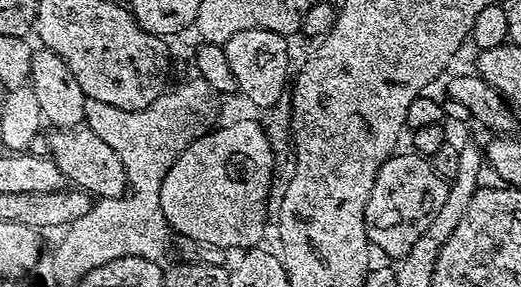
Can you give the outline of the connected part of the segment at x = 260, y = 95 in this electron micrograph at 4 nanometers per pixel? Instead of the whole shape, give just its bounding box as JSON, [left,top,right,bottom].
[224,30,291,106]

